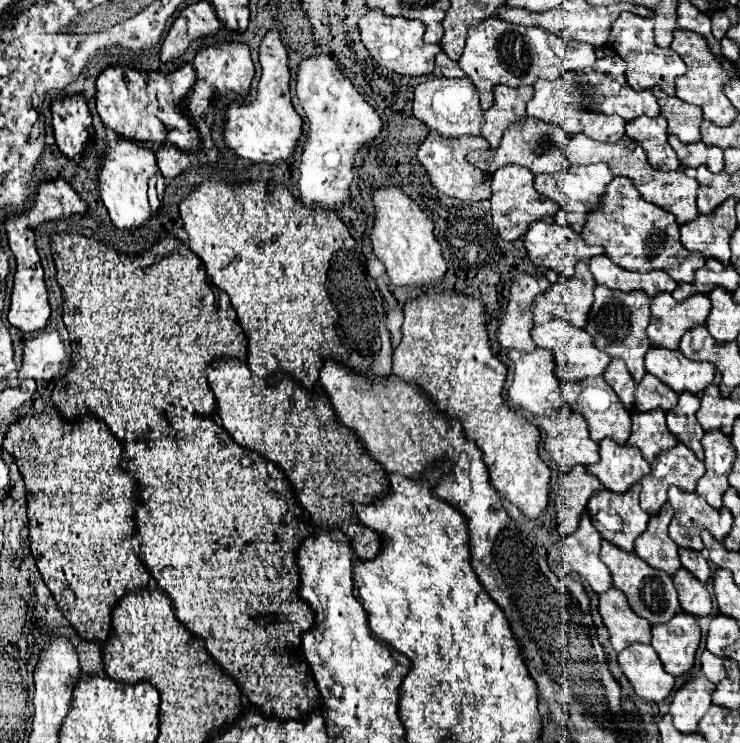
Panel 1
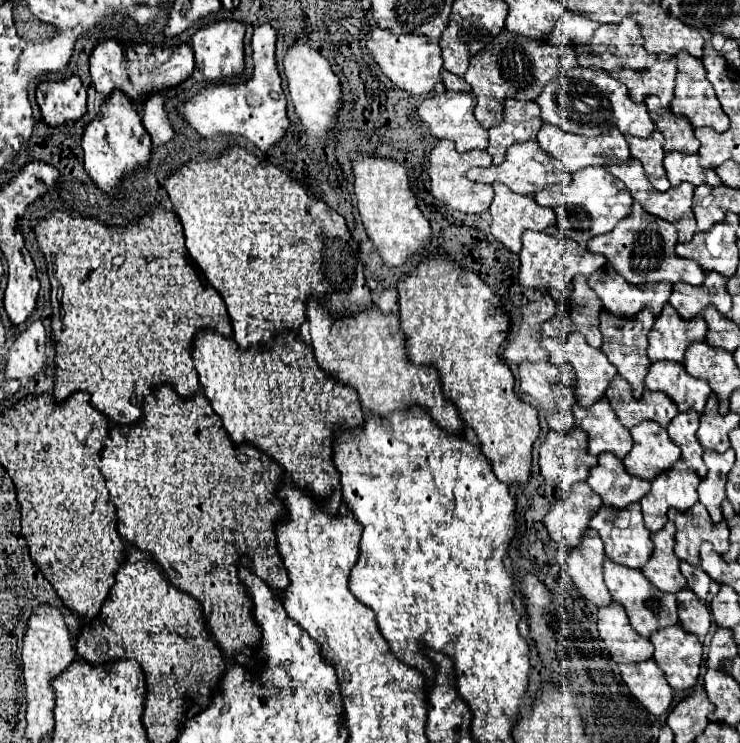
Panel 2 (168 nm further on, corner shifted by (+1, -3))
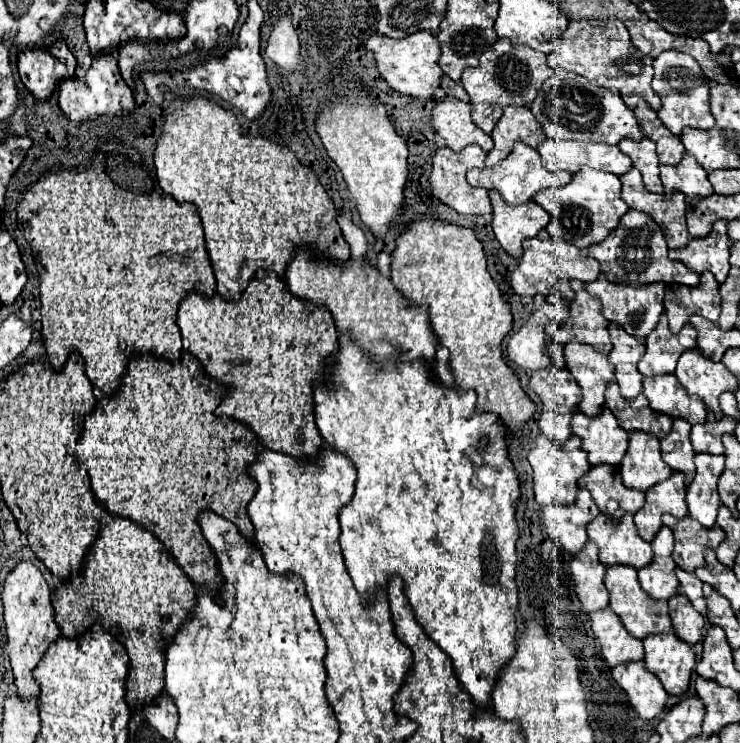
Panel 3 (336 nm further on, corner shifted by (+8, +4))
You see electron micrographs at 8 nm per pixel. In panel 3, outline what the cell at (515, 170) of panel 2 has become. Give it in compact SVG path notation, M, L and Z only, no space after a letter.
M516 142L514 150L510 152L510 156L506 160L502 160L500 166L494 168L484 168L484 170L468 170L468 184L470 186L480 186L486 190L498 190L500 196L504 198L506 204L510 206L518 206L518 204L526 204L532 200L532 196L544 188L558 188L568 184L574 174L558 170L558 172L548 172L542 162L540 162L540 154L526 146L524 142Z

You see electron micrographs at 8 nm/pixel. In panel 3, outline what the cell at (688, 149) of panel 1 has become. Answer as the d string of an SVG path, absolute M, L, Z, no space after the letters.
M684 154L678 166L660 166L660 178L664 192L670 196L672 192L682 192L686 198L706 198L714 194L706 170L690 154Z

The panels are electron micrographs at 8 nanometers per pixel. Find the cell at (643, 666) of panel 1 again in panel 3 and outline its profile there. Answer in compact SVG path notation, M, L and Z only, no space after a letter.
M626 662L626 664L618 664L618 666L612 668L612 678L614 678L616 684L626 692L628 704L630 704L632 710L638 714L638 718L642 718L642 720L654 720L656 716L662 714L668 694L662 690L658 678L654 678L654 676L644 668L644 662Z

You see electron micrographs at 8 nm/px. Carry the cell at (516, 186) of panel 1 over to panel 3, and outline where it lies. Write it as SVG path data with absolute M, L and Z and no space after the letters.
M490 190L490 200L494 208L492 228L496 240L510 256L518 260L522 254L522 240L534 238L542 228L546 228L550 222L550 214L536 202L508 206L496 190Z

